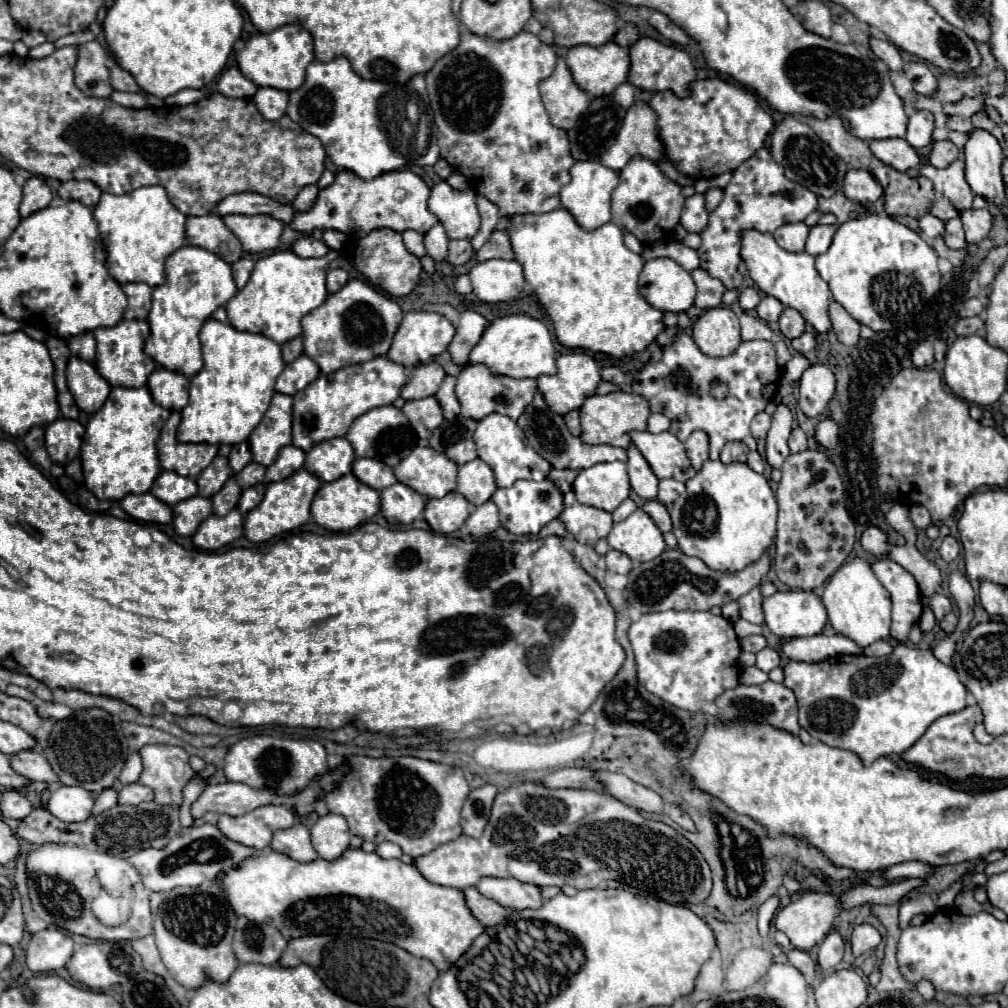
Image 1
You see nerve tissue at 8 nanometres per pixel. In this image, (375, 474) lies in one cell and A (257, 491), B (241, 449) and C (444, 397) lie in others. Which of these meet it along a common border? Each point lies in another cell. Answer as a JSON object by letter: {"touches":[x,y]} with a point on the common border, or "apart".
{"A":"apart","B":"apart","C":"apart"}

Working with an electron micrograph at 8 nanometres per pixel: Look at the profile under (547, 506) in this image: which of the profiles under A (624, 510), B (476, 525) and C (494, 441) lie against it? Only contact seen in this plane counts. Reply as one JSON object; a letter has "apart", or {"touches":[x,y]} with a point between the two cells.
{"A":"apart","B":{"touches":[495,503]},"C":{"touches":[522,479]}}

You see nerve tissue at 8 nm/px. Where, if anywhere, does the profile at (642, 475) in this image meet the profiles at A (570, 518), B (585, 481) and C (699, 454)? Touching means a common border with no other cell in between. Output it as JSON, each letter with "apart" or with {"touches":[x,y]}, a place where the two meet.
{"A":"apart","B":{"touches":[627,474]},"C":"apart"}

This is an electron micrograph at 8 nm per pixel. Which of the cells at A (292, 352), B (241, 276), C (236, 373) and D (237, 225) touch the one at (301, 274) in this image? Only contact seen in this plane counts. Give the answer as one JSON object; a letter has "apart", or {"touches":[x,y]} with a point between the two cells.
{"A":{"touches":[290,340]},"B":{"touches":[249,275]},"C":{"touches":[254,332]},"D":{"touches":[268,252]}}

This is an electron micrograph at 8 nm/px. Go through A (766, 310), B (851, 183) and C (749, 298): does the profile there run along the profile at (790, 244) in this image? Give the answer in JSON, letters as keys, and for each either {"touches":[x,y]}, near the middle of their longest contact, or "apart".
{"A":"apart","B":"apart","C":"apart"}

